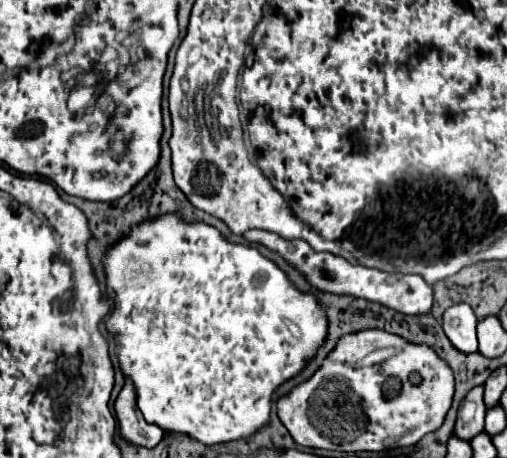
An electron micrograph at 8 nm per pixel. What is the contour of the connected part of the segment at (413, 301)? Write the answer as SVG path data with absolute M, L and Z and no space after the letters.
M247 230L243 234L249 242L263 244L275 252L279 252L287 262L291 262L317 290L333 292L333 294L351 294L359 298L367 298L371 302L393 308L401 314L429 314L433 306L433 288L417 274L399 274L399 272L381 272L375 268L351 264L341 256L329 252L315 252L305 240L287 240L275 232L267 230Z

